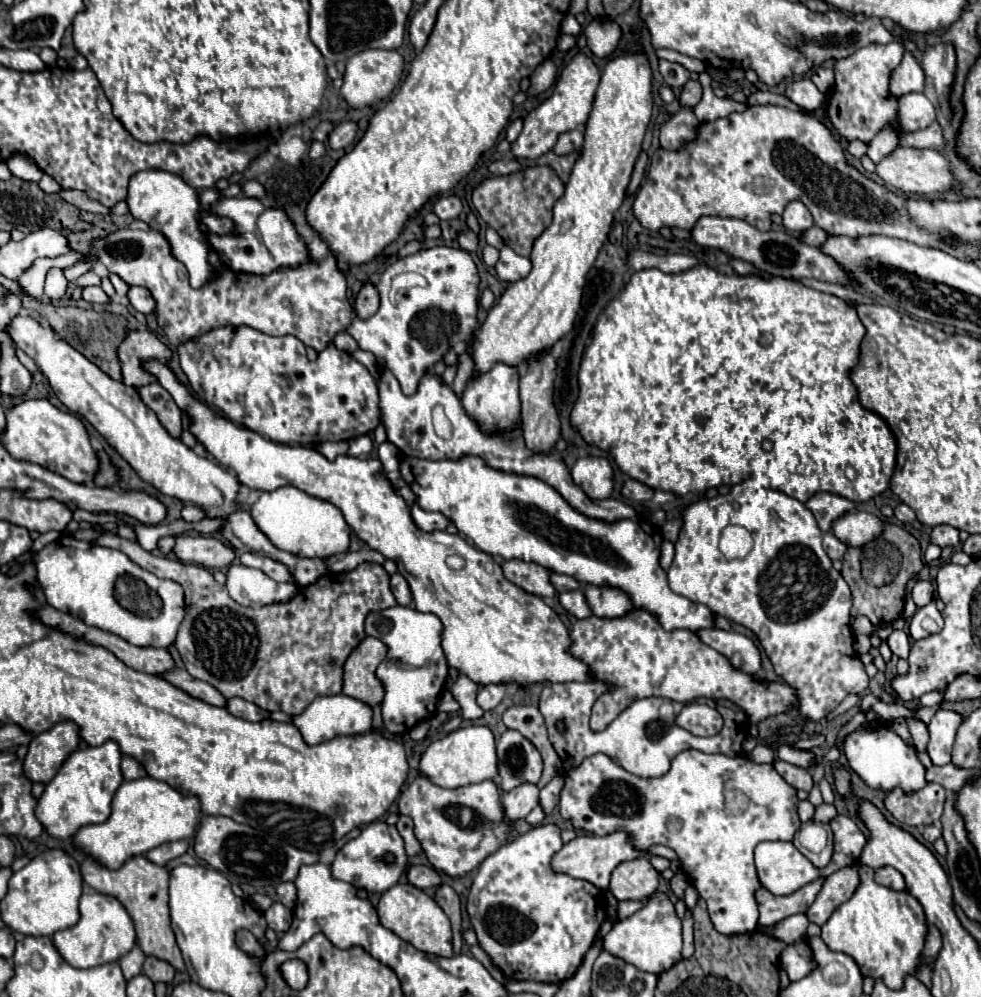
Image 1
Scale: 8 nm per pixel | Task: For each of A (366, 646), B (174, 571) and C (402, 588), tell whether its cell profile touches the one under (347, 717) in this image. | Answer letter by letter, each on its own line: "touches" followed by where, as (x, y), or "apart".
A: touches (357, 699)
B: touches (312, 701)
C: apart

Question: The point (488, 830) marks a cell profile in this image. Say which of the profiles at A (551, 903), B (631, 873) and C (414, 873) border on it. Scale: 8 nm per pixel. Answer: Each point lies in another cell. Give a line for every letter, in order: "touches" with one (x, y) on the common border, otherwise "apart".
A: touches (489, 855)
B: apart
C: touches (436, 869)

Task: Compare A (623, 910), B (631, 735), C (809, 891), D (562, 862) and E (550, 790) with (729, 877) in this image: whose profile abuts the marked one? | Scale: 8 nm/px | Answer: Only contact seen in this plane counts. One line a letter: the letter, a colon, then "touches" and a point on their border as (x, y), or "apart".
A: apart
B: touches (659, 775)
C: touches (756, 905)
D: touches (612, 833)
E: touches (561, 791)

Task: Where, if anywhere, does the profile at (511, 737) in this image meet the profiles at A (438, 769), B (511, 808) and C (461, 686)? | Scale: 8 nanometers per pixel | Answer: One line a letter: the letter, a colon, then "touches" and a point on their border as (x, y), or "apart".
A: touches (496, 760)
B: touches (519, 785)
C: apart

